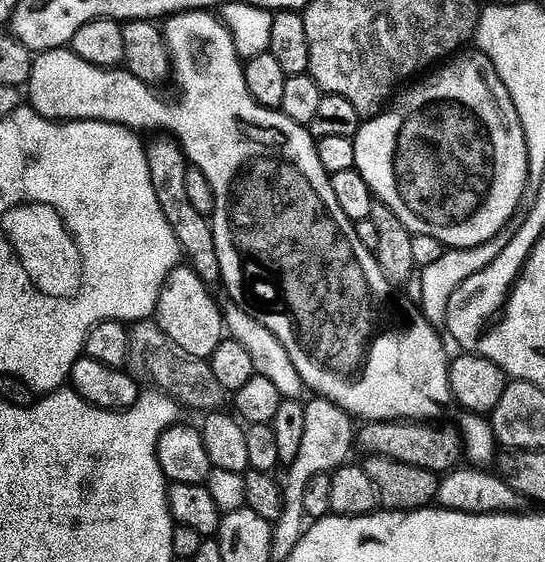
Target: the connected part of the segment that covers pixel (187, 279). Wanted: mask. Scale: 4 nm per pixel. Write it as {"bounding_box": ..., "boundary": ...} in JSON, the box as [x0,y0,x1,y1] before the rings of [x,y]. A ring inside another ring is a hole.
{"bounding_box":[161,265,229,360],"boundary":[[[181,265],[176,268],[175,272],[173,272],[170,278],[169,286],[166,295],[164,296],[163,306],[161,309],[161,315],[163,311],[164,331],[162,334],[166,336],[166,338],[172,339],[177,345],[181,345],[181,349],[185,349],[185,353],[193,353],[193,357],[197,357],[198,359],[210,360],[212,357],[219,355],[221,348],[223,347],[221,346],[223,343],[223,338],[225,338],[226,335],[229,335],[229,323],[226,323],[226,321],[223,320],[223,311],[221,308],[219,308],[218,301],[211,296],[211,293],[213,293],[212,288],[208,286],[208,284],[200,277],[198,272],[195,271],[195,268],[193,268],[191,265]]]}

